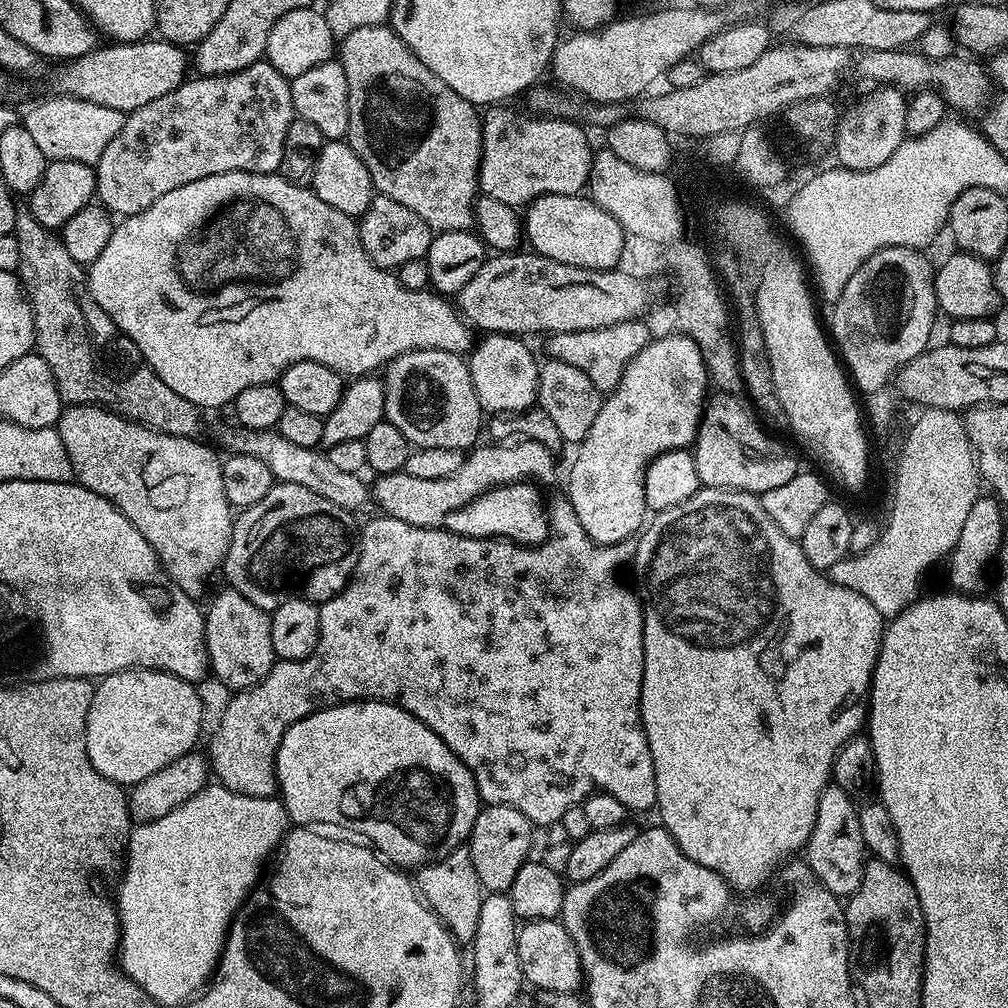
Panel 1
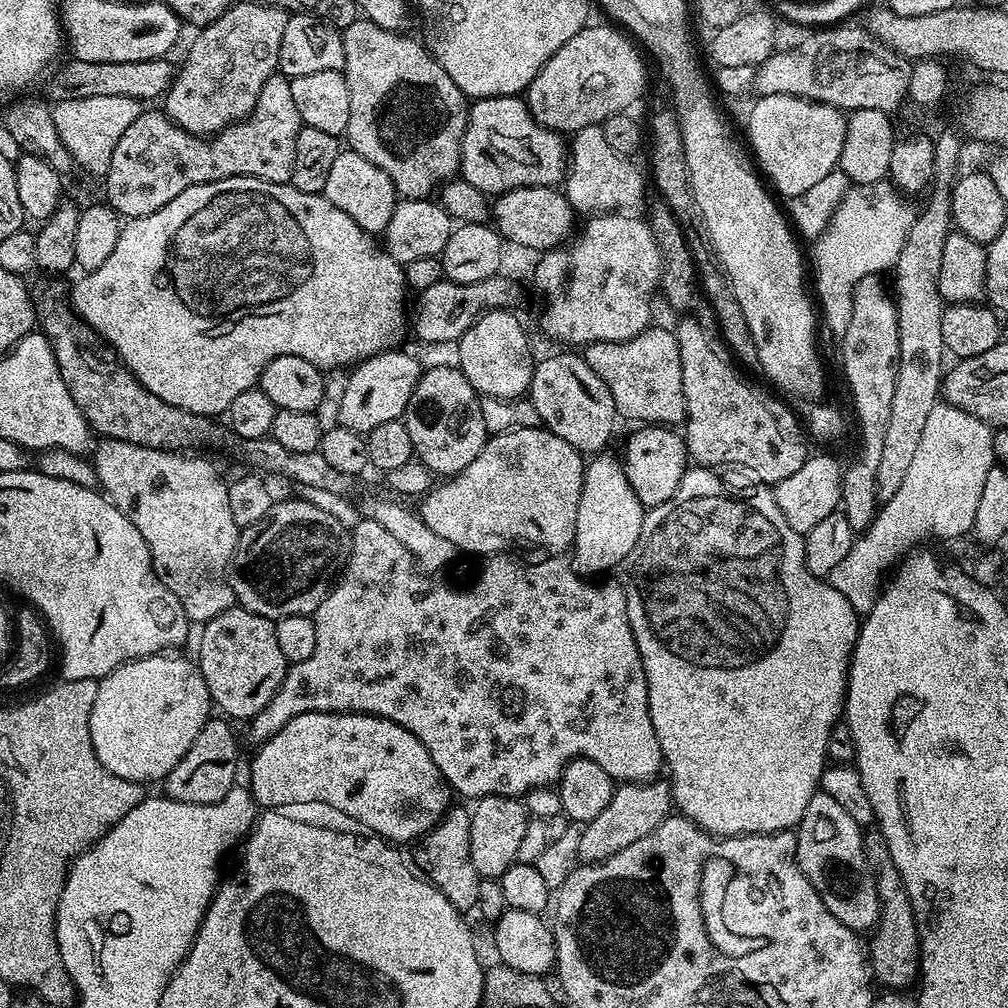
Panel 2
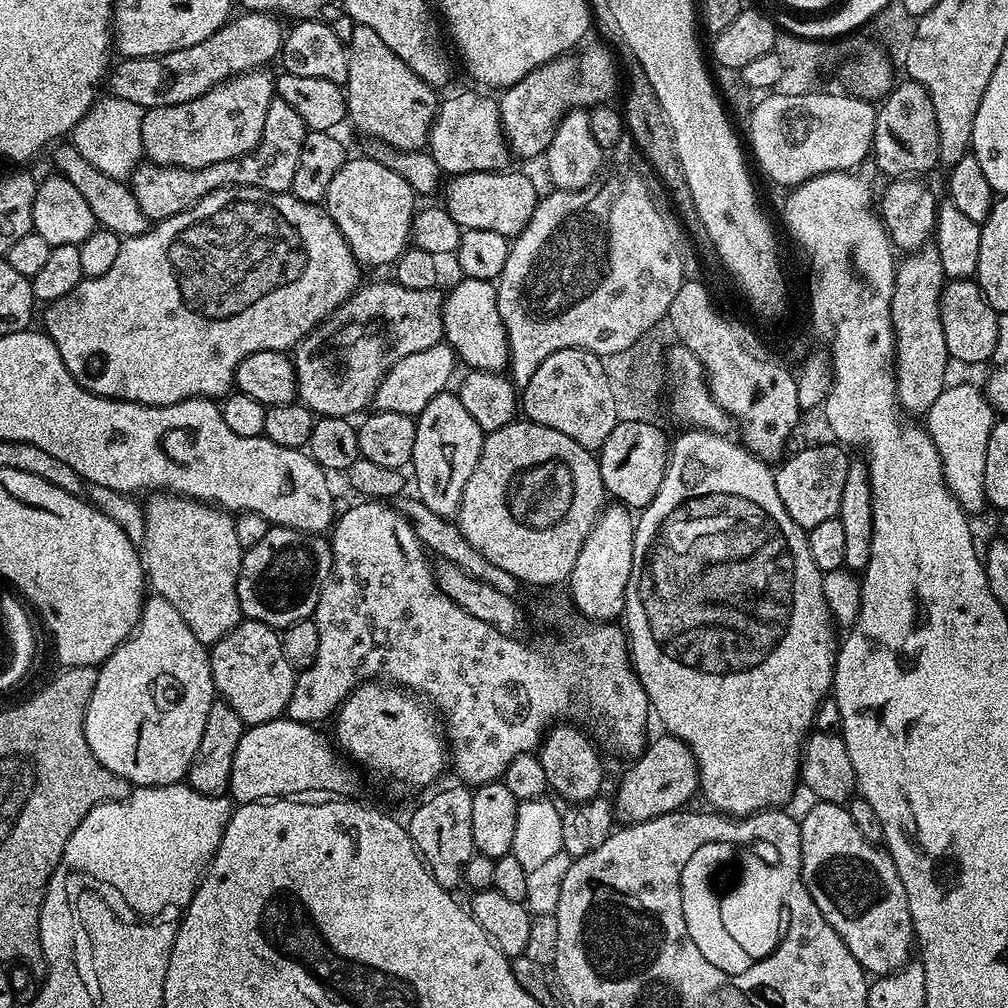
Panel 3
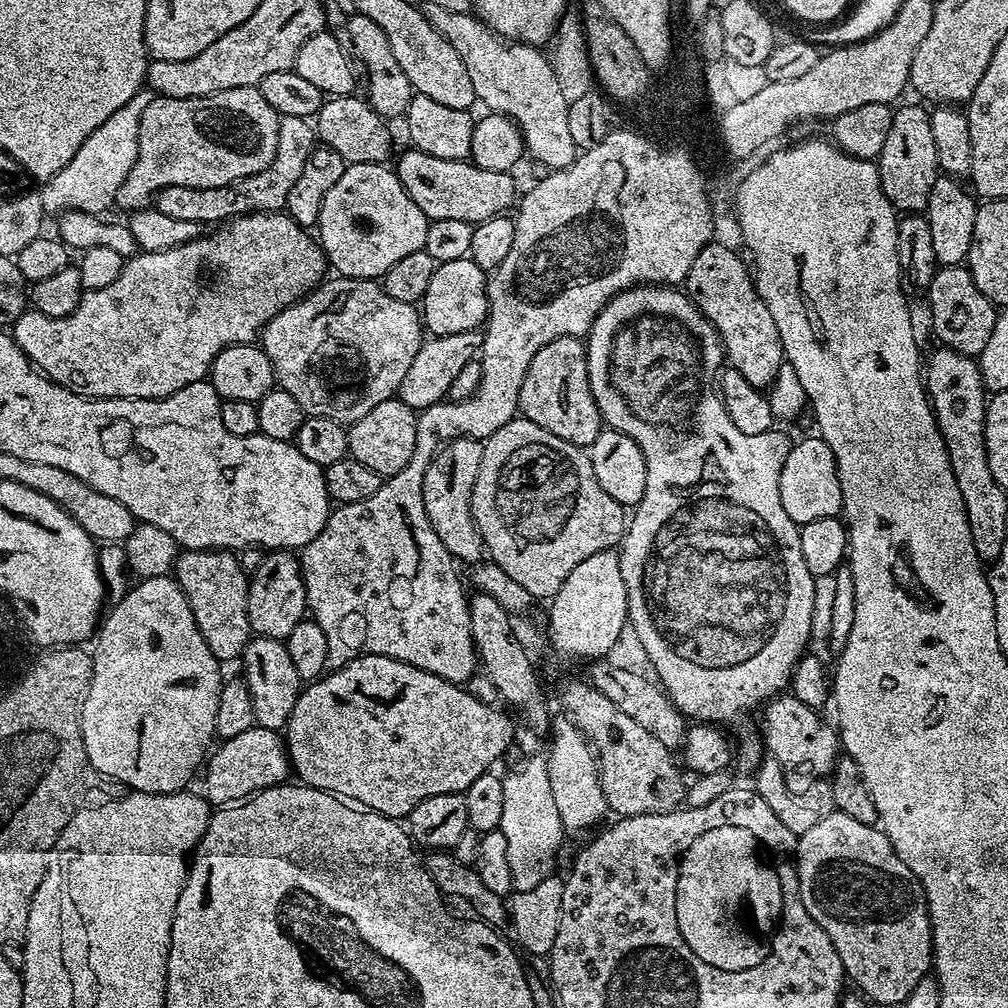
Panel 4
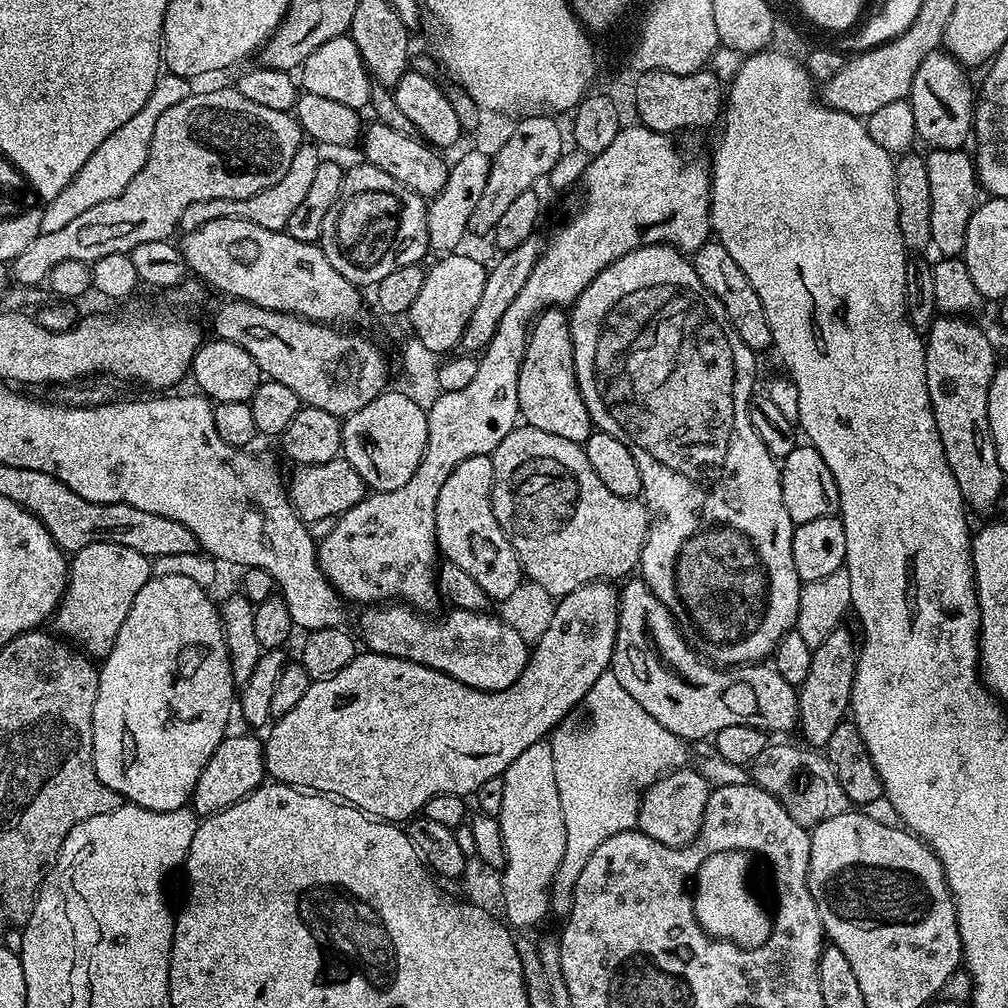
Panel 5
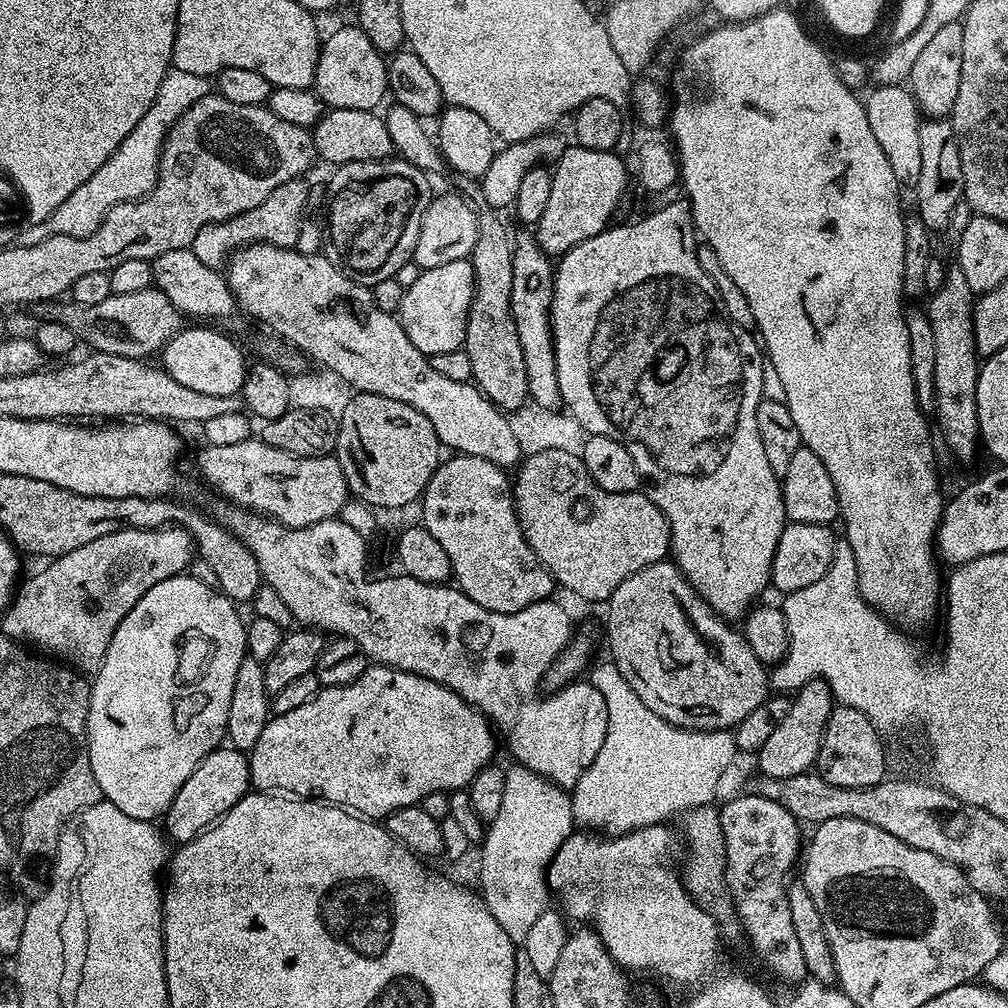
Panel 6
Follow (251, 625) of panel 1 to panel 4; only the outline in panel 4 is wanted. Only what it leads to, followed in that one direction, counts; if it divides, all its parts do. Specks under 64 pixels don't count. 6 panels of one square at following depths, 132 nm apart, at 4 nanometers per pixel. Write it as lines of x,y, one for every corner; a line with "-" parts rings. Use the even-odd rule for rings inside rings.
256,636
244,647
243,664
242,679
250,690
256,724
262,728
283,729
302,691
302,681
298,670
294,670
294,662
290,662
287,643

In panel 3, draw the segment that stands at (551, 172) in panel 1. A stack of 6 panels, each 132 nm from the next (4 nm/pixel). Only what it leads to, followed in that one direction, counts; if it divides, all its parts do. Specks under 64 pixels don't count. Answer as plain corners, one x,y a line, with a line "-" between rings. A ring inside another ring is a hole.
460,92
449,100
439,101
436,115
432,118
432,127
428,130
427,151
432,153
434,162
438,162
441,173
449,177
470,174
471,172
498,172
510,160
510,149
504,138
504,127
500,124
500,105
495,99
483,96
480,92

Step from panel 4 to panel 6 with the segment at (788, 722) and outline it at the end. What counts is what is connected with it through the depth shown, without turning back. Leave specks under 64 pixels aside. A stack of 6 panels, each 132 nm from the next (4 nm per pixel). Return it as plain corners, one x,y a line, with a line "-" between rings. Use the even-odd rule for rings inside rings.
671,559
659,560
638,570
638,574
630,574
630,578
626,578
626,582
622,582
622,586
618,586
618,590
614,590
614,594
606,602
606,608
608,608
608,652
612,655
609,656
610,663
618,666
618,674
622,674
622,678
626,678
626,686
630,686
630,690
634,690
634,694
638,694
638,698
642,698
642,702
646,702
646,706
650,710
654,710
654,714
658,714
658,718
670,722
675,728
690,728
694,732
732,730
742,722
742,718
746,718
746,714
750,714
750,710
758,710
758,706
762,706
765,700
769,699
769,669
755,656
744,639
743,631
736,629
735,632
732,629
735,627
729,621
716,615
715,610
688,585
687,578
680,573
679,568

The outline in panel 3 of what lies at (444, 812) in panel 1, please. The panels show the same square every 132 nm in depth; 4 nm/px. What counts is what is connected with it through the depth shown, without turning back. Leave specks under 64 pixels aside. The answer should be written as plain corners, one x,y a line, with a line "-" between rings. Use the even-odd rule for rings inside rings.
287,718
245,727
238,750
234,750
234,766
230,766
227,795
237,805
312,794
308,792
351,797
356,788
351,772
353,769
334,747
333,741
329,737
327,740
320,730
307,722

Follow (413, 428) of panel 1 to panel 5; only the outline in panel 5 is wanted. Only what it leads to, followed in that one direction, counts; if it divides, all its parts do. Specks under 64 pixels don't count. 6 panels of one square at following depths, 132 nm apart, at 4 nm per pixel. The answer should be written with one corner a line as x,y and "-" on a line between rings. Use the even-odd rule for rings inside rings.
471,456
454,466
438,494
436,542
444,560
462,566
462,570
486,590
489,601
501,602
517,590
522,582
522,569
514,546
506,538
502,526
498,526
498,518
494,518
493,486
491,456

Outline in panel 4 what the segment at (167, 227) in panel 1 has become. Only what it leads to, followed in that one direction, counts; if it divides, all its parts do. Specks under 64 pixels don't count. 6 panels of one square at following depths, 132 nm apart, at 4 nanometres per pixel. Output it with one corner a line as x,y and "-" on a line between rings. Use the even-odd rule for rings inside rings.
281,210
279,212
251,212
248,216
236,216
232,220
221,223
215,230
209,231
209,234
201,234
196,240
191,240
185,244
179,244
174,246
170,250
162,250
161,252
142,252
137,251
135,256
130,256
125,259
122,266
122,274
118,274
118,278
114,278
114,282
110,282
110,286
102,286
102,290
87,290
84,297
80,299
80,305
74,310
74,314
70,314
66,318
50,318
46,314
35,310
26,310
21,316
19,316
14,323
10,325
10,335
15,340
16,345
26,354
26,358
31,364
35,364
45,376
50,377
53,382
60,384
63,388
68,388
74,394
79,396
91,396
94,400
161,400
166,398
170,394
174,394
178,390
182,390
186,386
190,386
194,382
205,379
212,371
212,363
214,358
218,358
218,354
222,354
222,350
226,350
230,346
235,344
250,344
253,343
259,337
265,324
270,322
270,318
274,318
284,308
291,308
297,300
304,299
313,288
317,287
325,279
326,273
326,257
324,255
324,249
320,247
317,237
313,235
309,229
302,227
298,222
294,222
294,218
290,218
287,211

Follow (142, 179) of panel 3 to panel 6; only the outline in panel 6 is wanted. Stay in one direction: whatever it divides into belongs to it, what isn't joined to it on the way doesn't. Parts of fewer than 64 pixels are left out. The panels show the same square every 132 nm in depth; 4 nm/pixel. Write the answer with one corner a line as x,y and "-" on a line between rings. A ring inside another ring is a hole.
301,178
282,182
278,190
273,190
266,197
266,202
258,202
254,210
246,210
246,214
240,214
229,220
223,220
210,226
202,226
198,234
194,234
192,253
198,262
206,262
206,266
219,269
239,248
245,248
247,244
273,244
279,248
295,248
298,242
298,230
302,230
304,213
308,208
307,179

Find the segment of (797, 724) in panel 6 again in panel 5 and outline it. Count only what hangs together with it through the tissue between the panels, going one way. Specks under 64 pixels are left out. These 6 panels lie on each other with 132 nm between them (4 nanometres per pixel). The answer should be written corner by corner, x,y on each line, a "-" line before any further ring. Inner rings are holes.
847,626
830,630
830,634
826,634
826,638
822,638
822,642
812,648
809,673
798,687
798,732
804,735
805,745
816,750
823,749
830,742
830,734
834,734
834,730
845,723
852,706
857,655
857,637
856,640
852,637

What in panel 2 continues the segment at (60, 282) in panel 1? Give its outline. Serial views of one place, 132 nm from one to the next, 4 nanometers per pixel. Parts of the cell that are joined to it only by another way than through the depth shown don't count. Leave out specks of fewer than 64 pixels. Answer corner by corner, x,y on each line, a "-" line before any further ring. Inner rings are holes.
46,285
44,292
35,293
34,303
39,331
48,337
54,350
62,382
66,382
66,390
70,390
74,406
82,410
89,427
101,437
165,450
188,450
191,449
188,447
196,444
213,444
216,448
229,448
261,473
284,476
302,486
334,496
346,496
353,490
356,478
336,471
318,450
310,454
295,454
279,445
271,436
262,439
239,439
238,434
230,431
219,419
199,416
190,410
170,406
170,402
162,402
162,398
150,394
146,386
139,384
135,374
127,368
108,368
108,360
104,357
105,345
96,335
96,331
73,312
71,303
66,299
66,288
62,285

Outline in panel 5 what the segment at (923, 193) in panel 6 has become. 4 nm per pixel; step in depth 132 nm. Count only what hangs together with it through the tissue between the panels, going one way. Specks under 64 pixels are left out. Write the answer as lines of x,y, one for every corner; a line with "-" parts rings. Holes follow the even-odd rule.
931,149
926,156
926,178
930,180
930,238
931,247
940,251
944,258
960,258
964,255
966,246
966,226
970,226
970,218
974,214
978,203
978,181
976,179
976,166
971,155
967,156
964,150
938,150

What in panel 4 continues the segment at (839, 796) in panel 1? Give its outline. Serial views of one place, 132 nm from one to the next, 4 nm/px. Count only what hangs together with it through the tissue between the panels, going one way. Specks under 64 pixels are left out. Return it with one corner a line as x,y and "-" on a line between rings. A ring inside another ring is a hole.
834,811
828,817
823,818
822,822
815,823
810,830
798,836
794,863
796,866
796,877
800,883
802,902
810,914
810,918
814,918
814,922
818,922
818,926
822,926
822,930
826,930
830,942
834,942
834,950
838,950
838,958
842,958
845,977
851,983
853,980
861,988
857,989
873,1005
884,1004
884,1006
891,1006
894,1002
902,1002
902,998
906,998
906,994
910,994
910,990
914,990
914,986
918,986
918,982
922,982
922,978
933,971
932,923
928,913
926,894
922,890
918,878
914,878
910,866
906,866
906,862
902,862
902,858
898,858
894,846
890,846
890,838
886,838
886,834
879,827
867,824
866,822
858,822
855,818
850,818
846,814

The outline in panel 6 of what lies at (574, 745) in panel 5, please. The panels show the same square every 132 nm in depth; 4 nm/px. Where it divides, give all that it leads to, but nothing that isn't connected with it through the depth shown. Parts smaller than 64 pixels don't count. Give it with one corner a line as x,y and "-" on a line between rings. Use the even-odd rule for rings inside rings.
610,662
600,664
596,669
593,667
591,687
597,688
602,694
602,698
606,698
606,710
608,711
608,729
606,730
606,742
602,742
602,750
598,750
598,758
594,758
594,762
588,764
588,768
578,778
576,787
571,789
572,798
572,818
573,821
581,829
591,830
596,834
607,834
609,836
621,836
627,832
637,832
639,828
645,828
651,824
664,824
667,816
671,812
683,814
692,811
692,809
702,806
703,804
712,804
715,801
716,787
720,784
720,779
728,772
728,767
732,764
732,759
738,756
736,747
736,737
731,731
723,732
694,732
690,728
675,728
670,722
666,722
662,718
658,718
658,714
654,714
654,710
650,710
646,706
646,702
642,702
642,698
638,698
638,694
634,694
634,690
630,690
630,686
626,686
626,678
622,678
622,674
618,674
618,666
614,666

